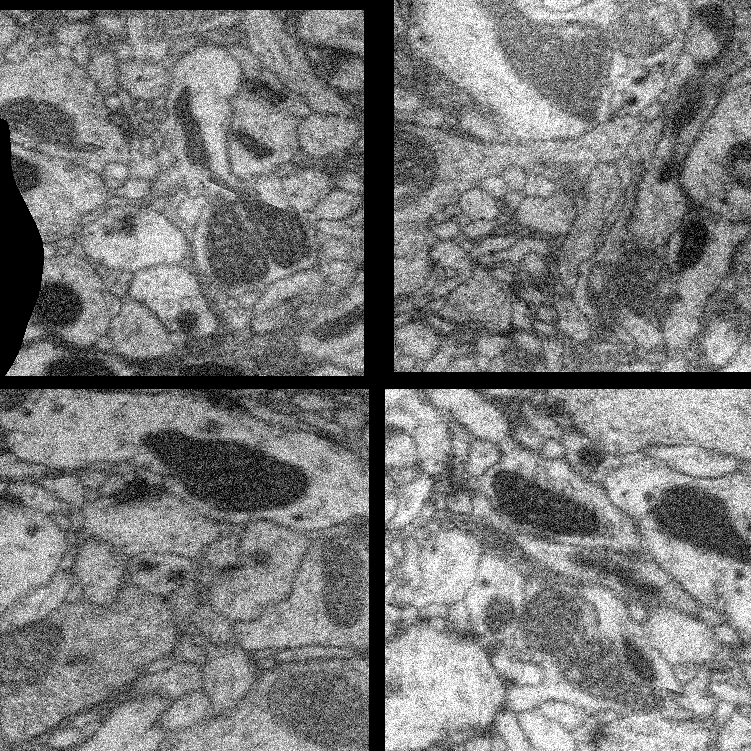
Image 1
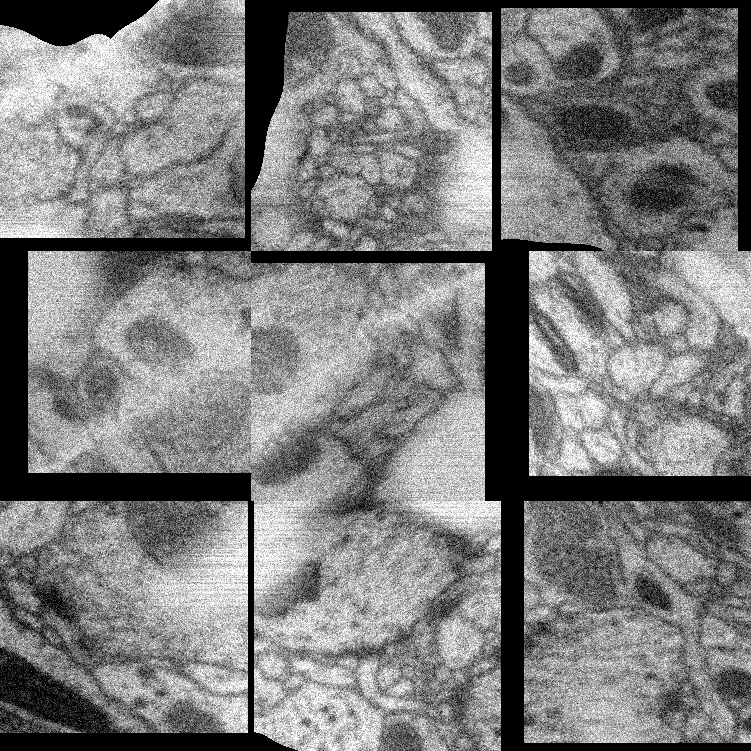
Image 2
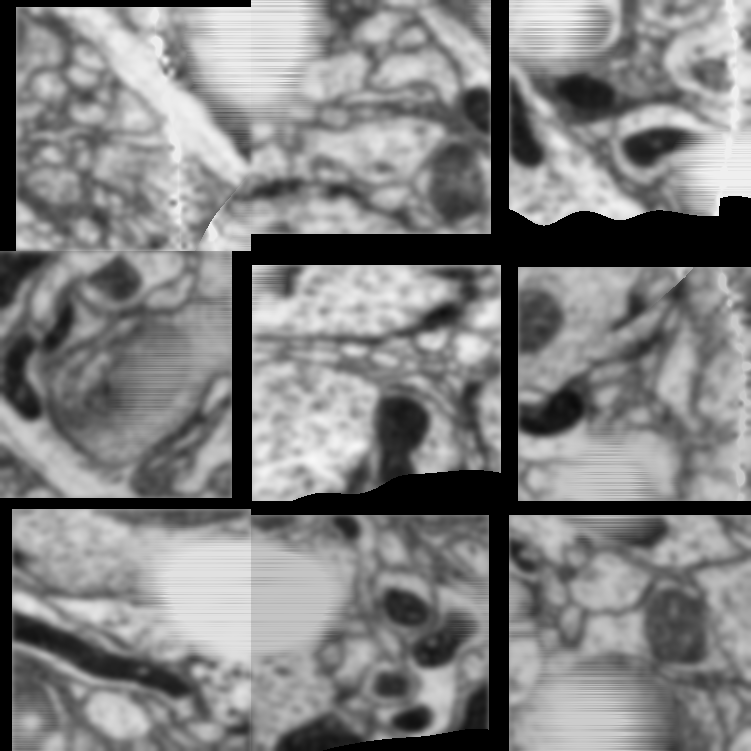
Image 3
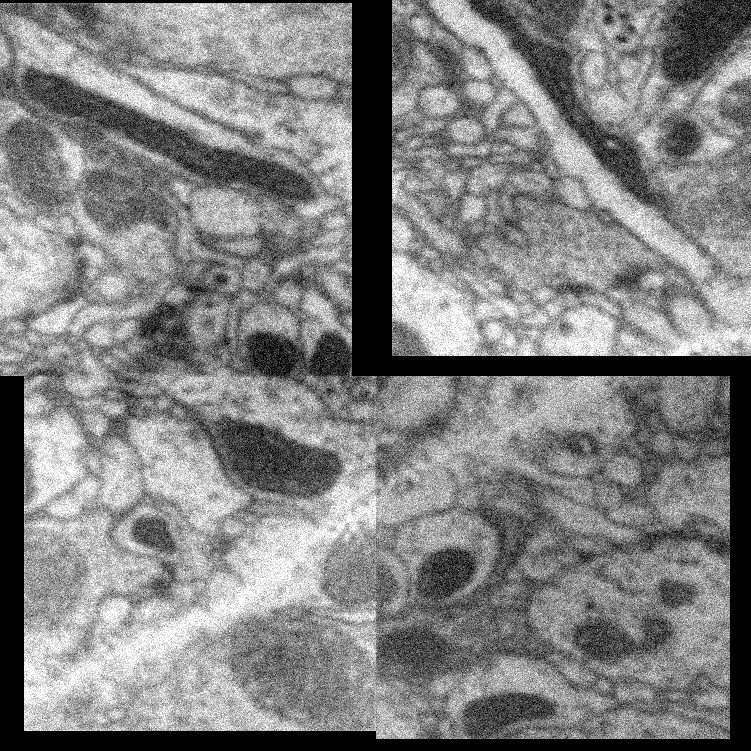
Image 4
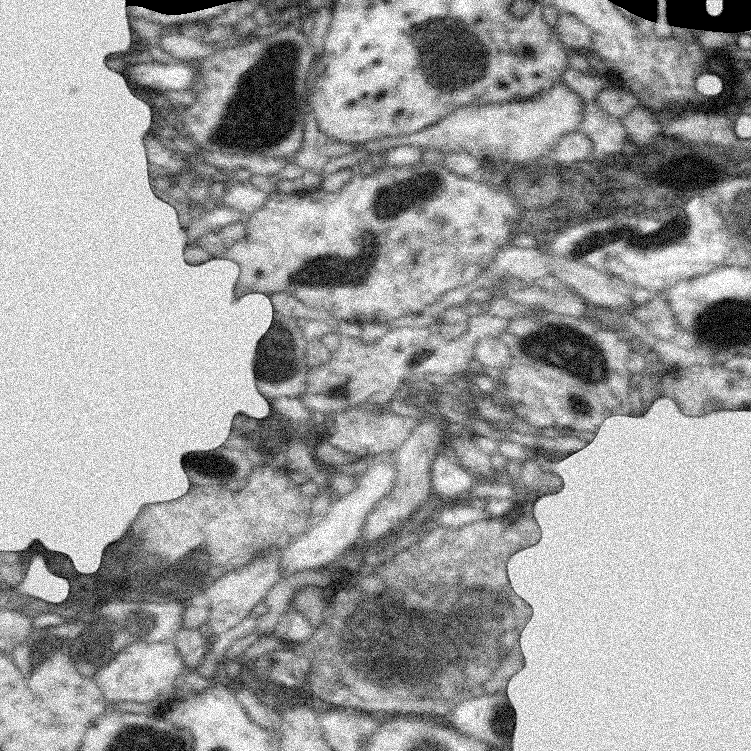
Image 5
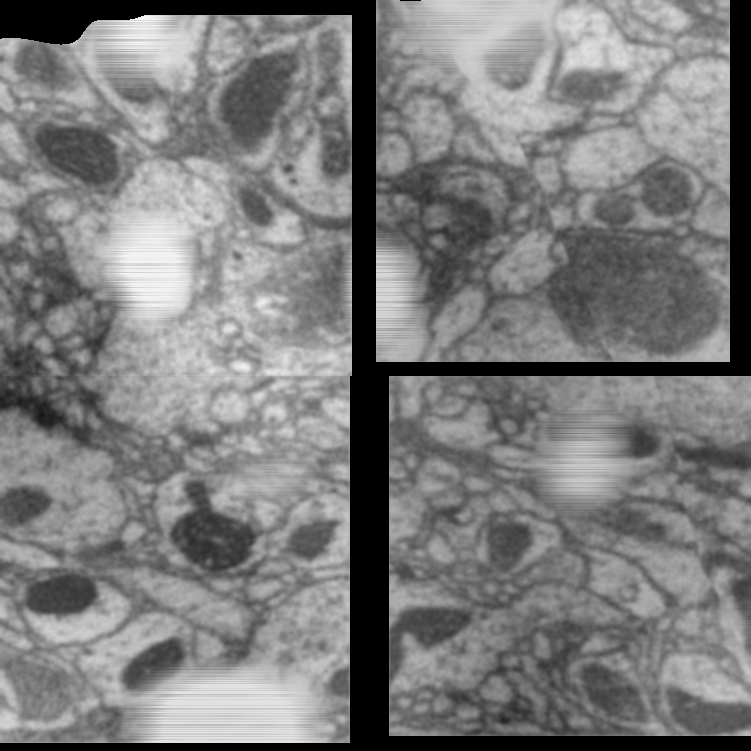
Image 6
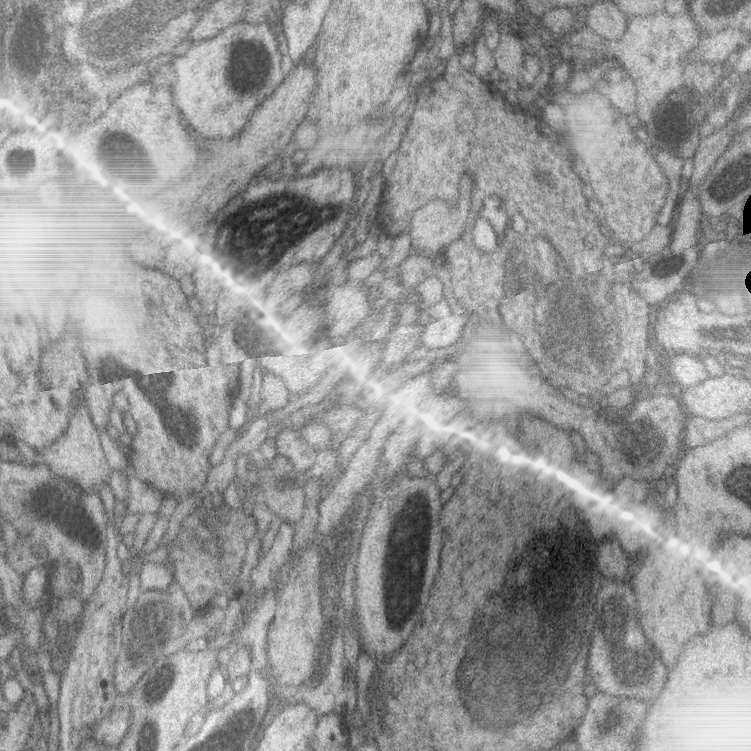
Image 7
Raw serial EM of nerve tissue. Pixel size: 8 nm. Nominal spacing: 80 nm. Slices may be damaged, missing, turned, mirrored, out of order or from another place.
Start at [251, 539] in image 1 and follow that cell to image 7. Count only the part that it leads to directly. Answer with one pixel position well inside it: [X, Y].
[672, 606]

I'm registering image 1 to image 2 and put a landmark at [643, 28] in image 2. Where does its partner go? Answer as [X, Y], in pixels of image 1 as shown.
[236, 282]

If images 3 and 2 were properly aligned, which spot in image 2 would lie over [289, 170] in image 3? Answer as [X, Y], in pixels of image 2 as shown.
[613, 453]

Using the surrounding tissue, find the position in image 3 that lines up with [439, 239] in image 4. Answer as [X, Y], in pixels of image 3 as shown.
[65, 213]

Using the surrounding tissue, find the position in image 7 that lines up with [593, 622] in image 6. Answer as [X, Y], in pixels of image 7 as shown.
[216, 583]

